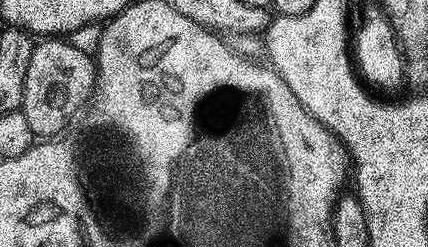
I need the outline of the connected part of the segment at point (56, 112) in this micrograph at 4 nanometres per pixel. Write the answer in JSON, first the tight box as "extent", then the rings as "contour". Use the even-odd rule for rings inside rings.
{"extent":[22,38,95,138],"contour":[[[43,38],[36,43],[33,58],[29,58],[29,70],[25,73],[25,94],[23,95],[22,111],[29,122],[29,130],[35,132],[36,137],[46,138],[56,136],[69,121],[87,103],[95,90],[95,61],[87,56],[75,44],[70,44],[67,38]]]}

